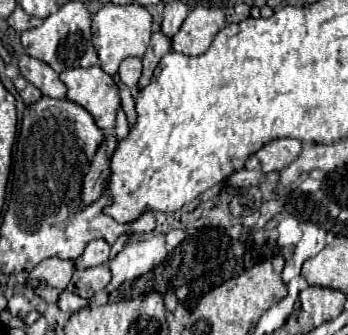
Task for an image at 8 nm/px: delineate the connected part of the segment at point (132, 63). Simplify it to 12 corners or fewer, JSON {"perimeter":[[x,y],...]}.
{"perimeter":[[125,58],[119,78],[135,90],[141,78],[141,58]]}

